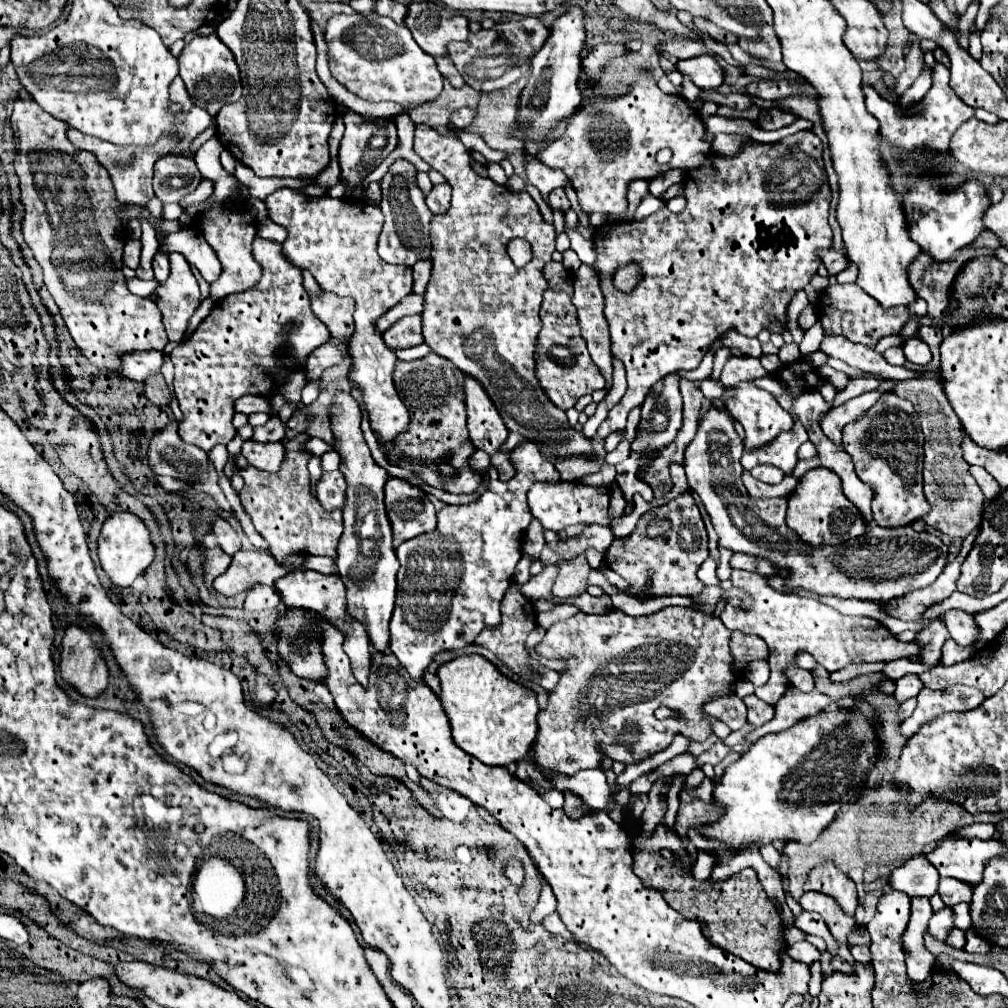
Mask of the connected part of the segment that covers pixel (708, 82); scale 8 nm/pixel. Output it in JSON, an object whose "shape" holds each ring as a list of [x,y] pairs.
{"shape":[[[696,56],[696,58],[690,58],[690,60],[680,60],[676,64],[676,68],[684,74],[688,74],[696,86],[700,88],[718,88],[726,74],[722,70],[722,66],[716,62],[714,56]]]}

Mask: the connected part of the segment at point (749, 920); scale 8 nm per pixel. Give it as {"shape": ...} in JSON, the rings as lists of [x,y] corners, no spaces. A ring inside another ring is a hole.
{"shape":[[[664,824],[656,826],[652,836],[648,836],[642,844],[642,848],[634,848],[634,872],[646,880],[646,884],[654,888],[662,888],[666,902],[680,912],[684,918],[698,920],[702,924],[704,936],[716,944],[718,948],[732,952],[734,956],[740,956],[742,960],[764,968],[778,972],[780,962],[774,956],[774,950],[778,946],[778,940],[782,940],[782,926],[780,926],[780,914],[766,896],[756,872],[742,870],[734,874],[732,878],[724,882],[714,880],[696,880],[692,876],[694,862],[690,860],[688,852],[682,848],[682,840],[676,834],[676,830],[666,828]],[[662,848],[670,848],[676,854],[682,854],[678,862],[666,862],[660,856]]]}

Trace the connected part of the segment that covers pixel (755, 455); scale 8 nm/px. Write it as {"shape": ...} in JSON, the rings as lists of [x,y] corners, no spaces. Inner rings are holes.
{"shape":[[[791,414],[794,420],[792,432],[780,434],[766,448],[759,448],[744,453],[740,462],[745,470],[750,471],[757,464],[774,464],[782,468],[786,474],[793,470],[798,462],[797,451],[802,442],[809,440],[807,431],[797,416]]]}

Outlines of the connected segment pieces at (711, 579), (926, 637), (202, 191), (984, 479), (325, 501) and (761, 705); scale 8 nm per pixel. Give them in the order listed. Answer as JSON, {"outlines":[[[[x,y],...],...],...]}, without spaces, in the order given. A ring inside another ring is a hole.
{"outlines":[[[[709,556],[700,566],[697,576],[705,585],[717,586],[722,590],[722,592],[724,592],[721,586],[719,586],[720,581],[716,576],[716,567],[717,565],[715,560]]],[[[942,618],[930,620],[930,624],[922,632],[918,632],[916,640],[920,644],[926,644],[926,652],[920,654],[920,658],[922,658],[924,664],[936,664],[936,662],[940,662],[940,650],[944,646],[946,638],[948,638],[948,628],[946,628],[946,624],[944,624]]],[[[203,179],[196,190],[192,194],[188,194],[181,201],[180,205],[183,210],[186,210],[187,207],[199,204],[200,202],[206,200],[210,197],[213,192],[213,182],[209,179]]],[[[970,466],[970,474],[972,474],[972,476],[974,476],[974,480],[978,482],[978,486],[982,488],[982,492],[984,492],[986,500],[990,500],[990,498],[998,496],[1000,486],[998,486],[998,482],[996,482],[990,474],[986,474],[986,472],[984,472],[984,468],[980,468],[980,466]]],[[[340,470],[334,472],[322,472],[322,478],[316,484],[316,496],[322,502],[322,506],[328,508],[342,508],[346,494],[346,480]]],[[[750,694],[750,696],[742,698],[742,700],[744,700],[746,708],[748,708],[748,722],[750,722],[750,724],[762,726],[762,724],[766,724],[768,720],[772,720],[772,716],[774,716],[774,706],[758,700],[754,694]]]]}

